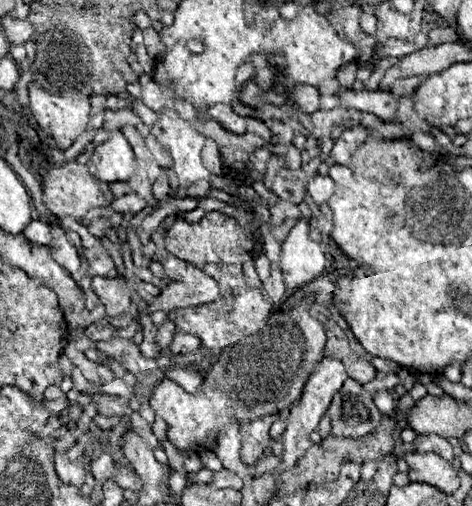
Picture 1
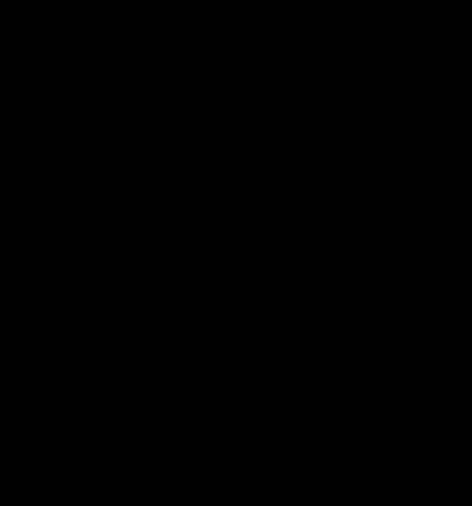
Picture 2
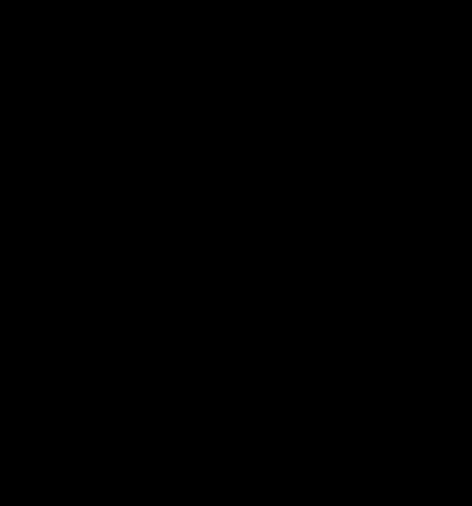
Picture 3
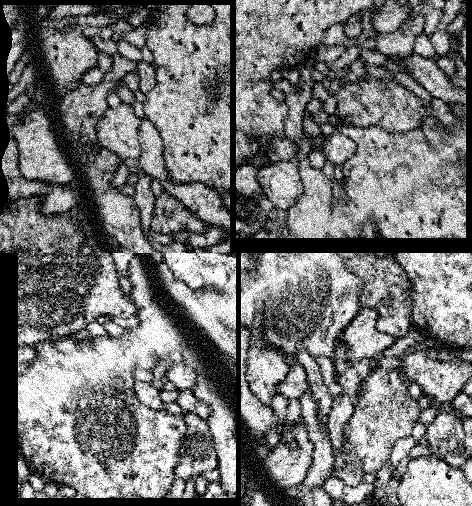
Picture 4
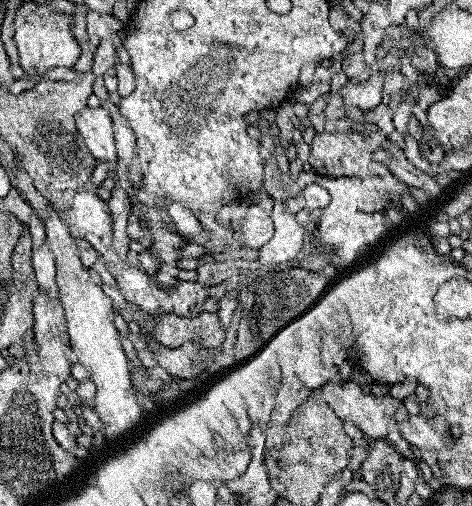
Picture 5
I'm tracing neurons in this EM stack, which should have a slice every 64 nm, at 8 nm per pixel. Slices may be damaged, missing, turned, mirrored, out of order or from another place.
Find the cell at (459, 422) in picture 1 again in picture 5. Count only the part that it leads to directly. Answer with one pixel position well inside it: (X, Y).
(351, 405)

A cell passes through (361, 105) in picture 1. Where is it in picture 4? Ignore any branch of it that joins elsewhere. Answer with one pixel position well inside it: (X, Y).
(424, 71)

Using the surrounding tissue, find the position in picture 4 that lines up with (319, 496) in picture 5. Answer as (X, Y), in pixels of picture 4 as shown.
(382, 463)

